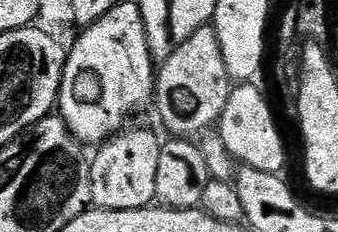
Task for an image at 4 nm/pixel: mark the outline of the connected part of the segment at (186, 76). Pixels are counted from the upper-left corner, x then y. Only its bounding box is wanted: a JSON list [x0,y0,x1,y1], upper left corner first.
[153,24,233,139]

